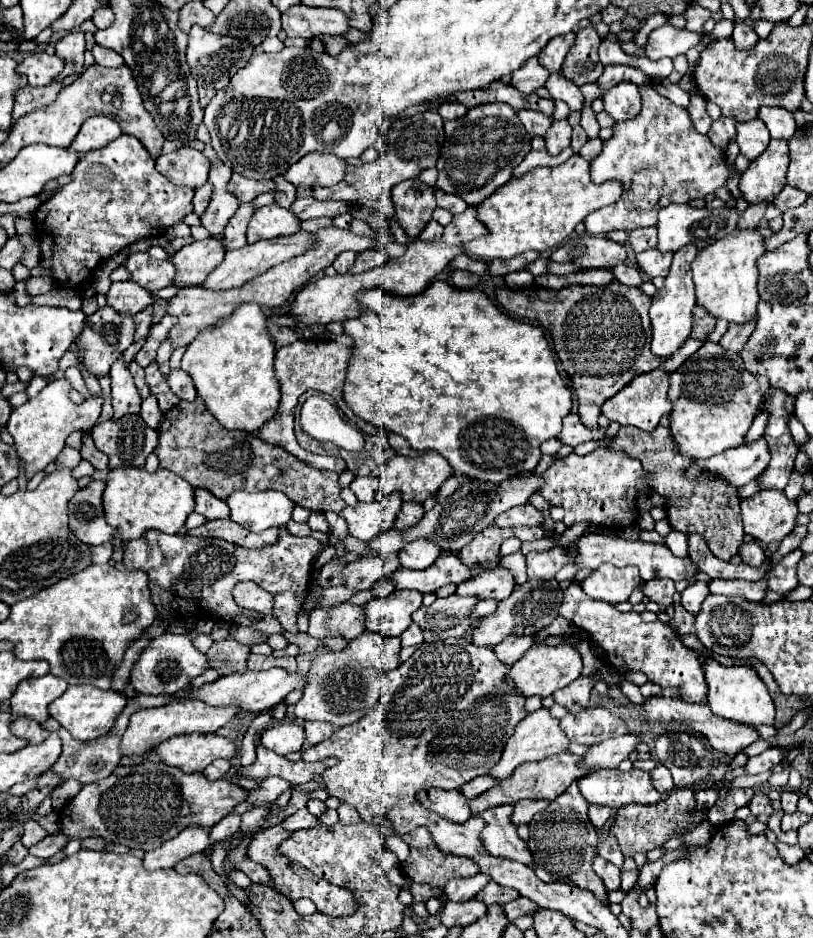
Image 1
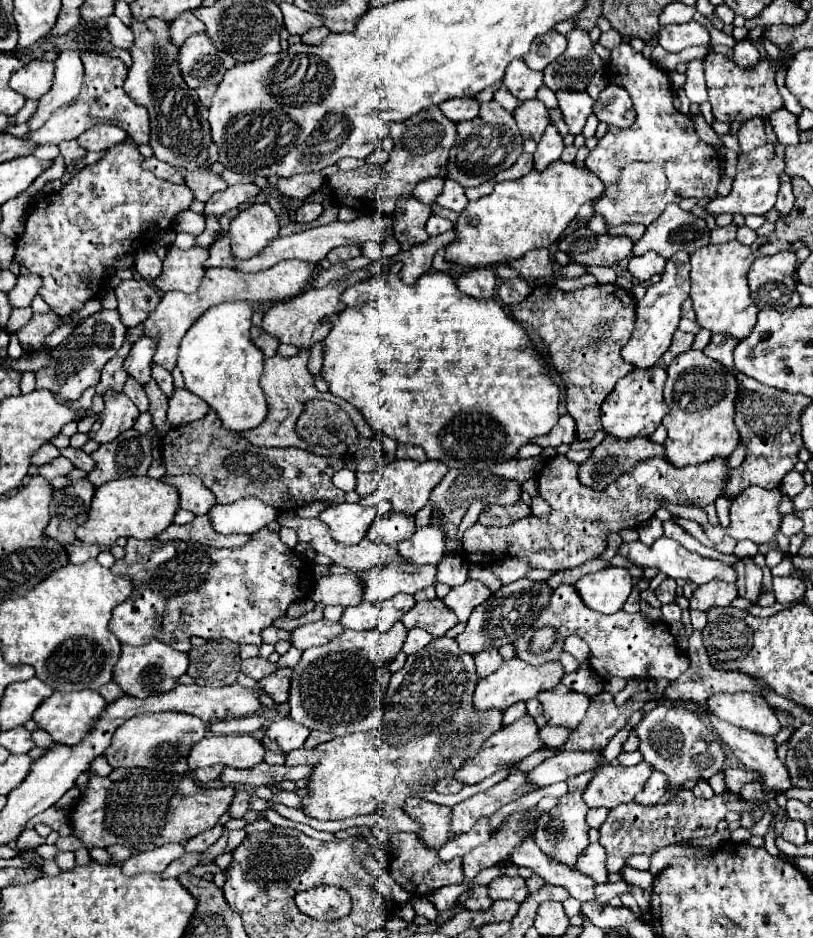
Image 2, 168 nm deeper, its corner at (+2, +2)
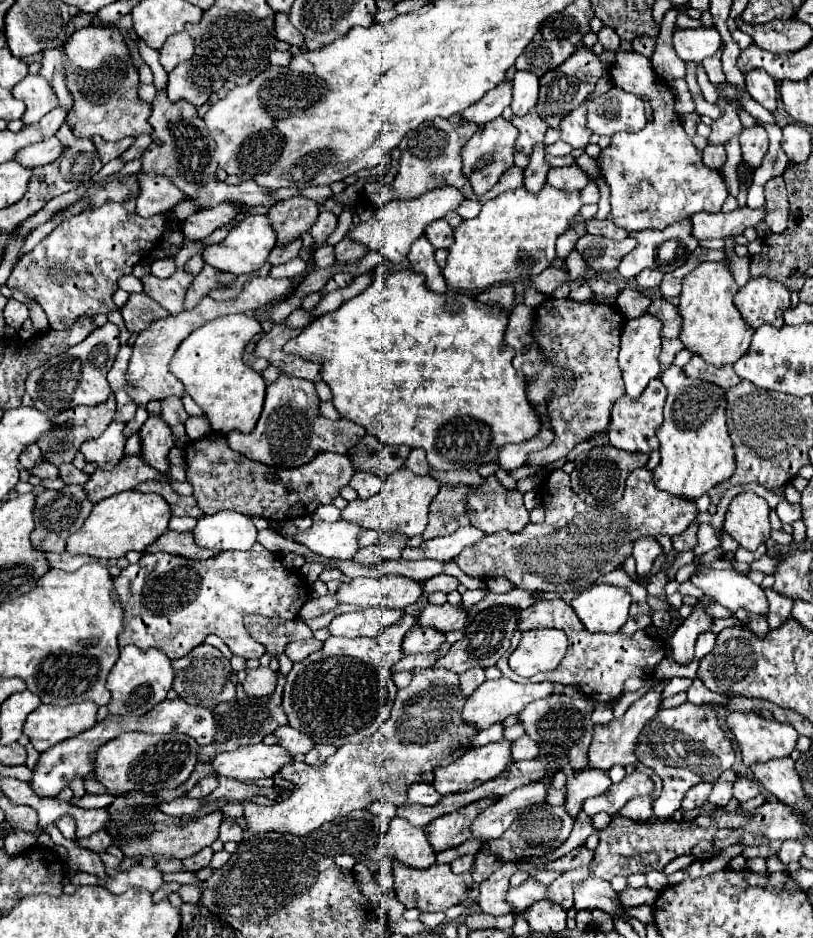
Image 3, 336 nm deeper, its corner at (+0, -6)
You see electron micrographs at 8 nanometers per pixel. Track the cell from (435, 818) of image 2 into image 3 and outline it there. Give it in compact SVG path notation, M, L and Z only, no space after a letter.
M392 818L388 832L376 844L372 856L378 860L390 856L414 868L428 868L436 862L436 852L430 848L430 840L422 826L410 824L406 818Z

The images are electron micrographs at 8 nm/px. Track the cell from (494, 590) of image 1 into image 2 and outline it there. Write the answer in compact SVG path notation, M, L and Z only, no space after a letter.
M464 582L462 586L452 588L446 596L444 596L444 604L458 616L458 622L466 624L472 610L476 606L480 606L484 600L488 600L488 596L492 596L492 592L482 584L482 582Z

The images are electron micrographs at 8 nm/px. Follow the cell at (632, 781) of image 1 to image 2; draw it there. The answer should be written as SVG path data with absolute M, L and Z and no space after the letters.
M644 760L636 766L610 766L600 768L592 784L584 790L584 802L590 808L616 808L618 804L632 802L634 796L644 788L652 774L652 766Z

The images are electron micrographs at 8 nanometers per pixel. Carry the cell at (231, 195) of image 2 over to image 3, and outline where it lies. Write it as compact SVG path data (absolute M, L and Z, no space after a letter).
M220 202L218 206L200 210L200 212L192 214L186 222L182 222L182 234L188 240L202 240L202 238L210 236L216 228L230 224L240 212L242 212L240 204Z

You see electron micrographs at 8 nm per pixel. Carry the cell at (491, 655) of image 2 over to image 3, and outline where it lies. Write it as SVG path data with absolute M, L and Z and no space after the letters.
M470 668L464 674L460 674L460 690L464 696L470 696L482 682L486 680L484 668Z

